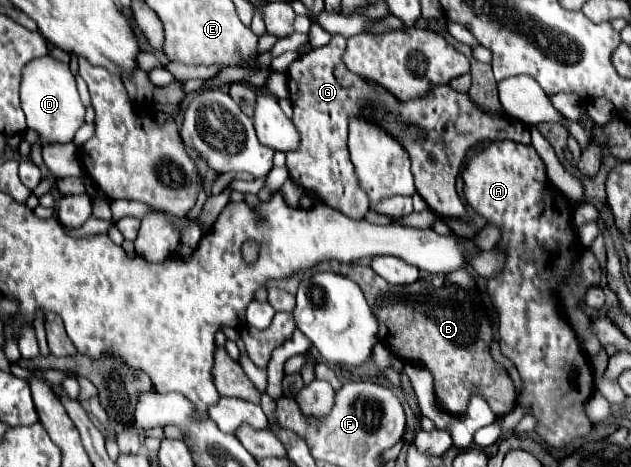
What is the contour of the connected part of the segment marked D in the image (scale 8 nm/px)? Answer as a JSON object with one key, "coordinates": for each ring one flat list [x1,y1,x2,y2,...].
{"coordinates":[[51,55,41,57,41,59,33,59,23,69,21,107,27,117,27,129,35,131,43,145,71,143,77,129,85,123,85,107,79,99,75,77,69,71,69,65,53,59]]}

